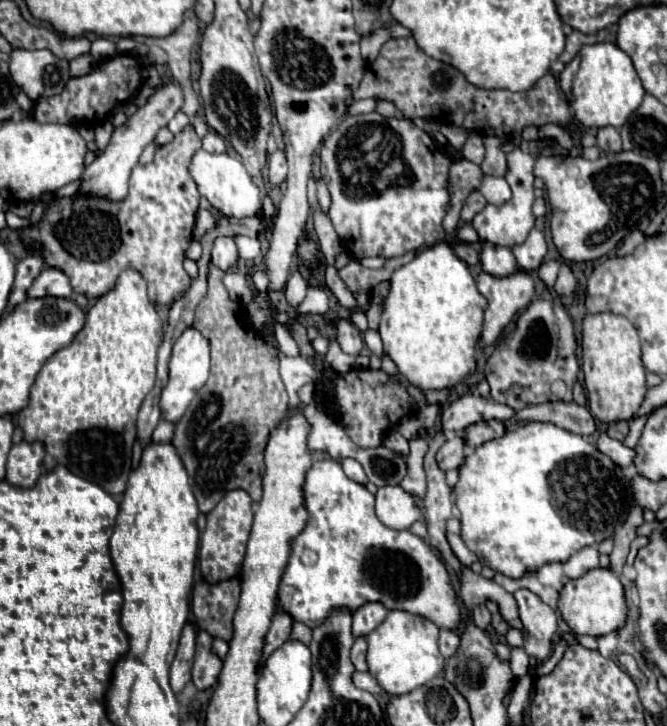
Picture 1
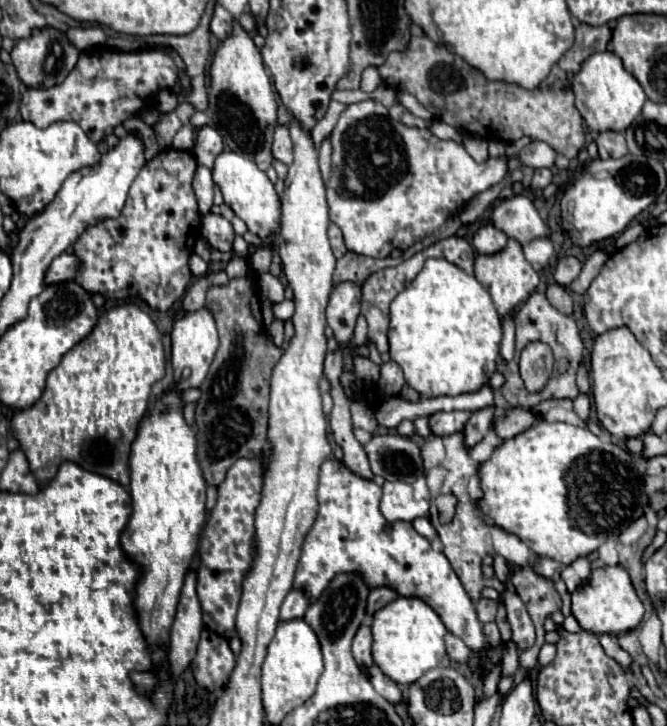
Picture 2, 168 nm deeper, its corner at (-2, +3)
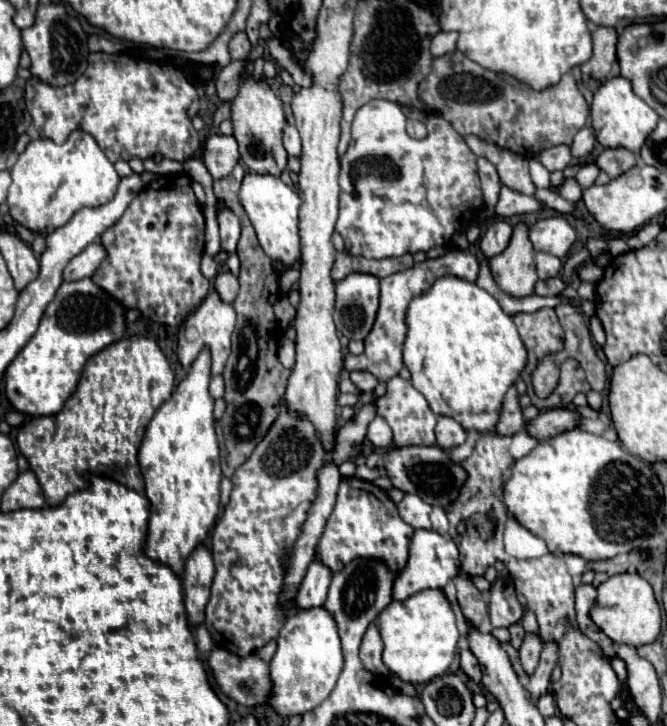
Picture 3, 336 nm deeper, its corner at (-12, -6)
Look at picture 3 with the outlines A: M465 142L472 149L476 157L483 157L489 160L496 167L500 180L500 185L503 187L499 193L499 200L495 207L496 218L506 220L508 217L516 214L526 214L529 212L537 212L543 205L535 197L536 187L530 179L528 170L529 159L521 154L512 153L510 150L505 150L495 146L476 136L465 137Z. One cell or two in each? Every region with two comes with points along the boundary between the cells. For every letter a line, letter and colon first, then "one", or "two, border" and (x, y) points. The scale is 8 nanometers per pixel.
A: two, border (503, 187), (509, 187), (526, 195), (534, 196)

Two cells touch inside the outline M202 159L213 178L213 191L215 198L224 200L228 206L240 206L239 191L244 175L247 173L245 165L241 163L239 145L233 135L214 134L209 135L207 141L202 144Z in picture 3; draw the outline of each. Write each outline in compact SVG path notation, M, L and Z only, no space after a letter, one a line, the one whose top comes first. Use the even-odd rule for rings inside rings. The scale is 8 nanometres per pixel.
M209 135L202 149L202 159L213 181L228 176L241 161L238 141L233 135Z
M239 162L228 176L213 181L215 198L218 198L218 200L224 200L228 206L240 206L240 185L242 185L246 173L247 169L245 169L245 165Z

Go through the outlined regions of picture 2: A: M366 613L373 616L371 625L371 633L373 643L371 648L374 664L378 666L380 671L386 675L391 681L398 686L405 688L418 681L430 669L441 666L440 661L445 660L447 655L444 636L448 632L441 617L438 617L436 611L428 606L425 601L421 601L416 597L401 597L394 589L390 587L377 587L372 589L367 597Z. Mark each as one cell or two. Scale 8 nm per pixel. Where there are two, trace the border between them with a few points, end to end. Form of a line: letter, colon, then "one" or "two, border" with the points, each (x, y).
A: two, border (399, 596), (388, 602), (373, 616)

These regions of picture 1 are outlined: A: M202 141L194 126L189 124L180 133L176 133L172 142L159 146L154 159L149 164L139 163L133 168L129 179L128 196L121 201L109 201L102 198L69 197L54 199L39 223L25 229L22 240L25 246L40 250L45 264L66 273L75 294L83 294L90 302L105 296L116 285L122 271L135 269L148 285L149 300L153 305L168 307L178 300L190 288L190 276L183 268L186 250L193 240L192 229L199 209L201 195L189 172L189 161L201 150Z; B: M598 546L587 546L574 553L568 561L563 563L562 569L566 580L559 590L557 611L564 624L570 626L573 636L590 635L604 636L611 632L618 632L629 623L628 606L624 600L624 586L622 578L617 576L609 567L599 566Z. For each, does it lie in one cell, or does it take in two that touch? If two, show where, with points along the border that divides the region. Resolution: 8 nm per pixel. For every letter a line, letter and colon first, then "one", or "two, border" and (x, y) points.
A: one
B: two, border (599, 566), (588, 569), (576, 579), (566, 579)

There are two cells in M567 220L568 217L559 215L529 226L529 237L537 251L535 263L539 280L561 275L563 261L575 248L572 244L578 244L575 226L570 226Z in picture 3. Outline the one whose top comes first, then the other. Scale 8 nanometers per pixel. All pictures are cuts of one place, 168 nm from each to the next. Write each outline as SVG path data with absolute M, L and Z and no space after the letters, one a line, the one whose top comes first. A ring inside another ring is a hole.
M559 215L538 220L533 226L529 226L529 237L534 250L565 260L575 248L572 244L578 244L575 226L570 226L567 220L568 217Z
M537 252L535 256L536 271L539 280L546 280L561 275L563 261L546 252Z

